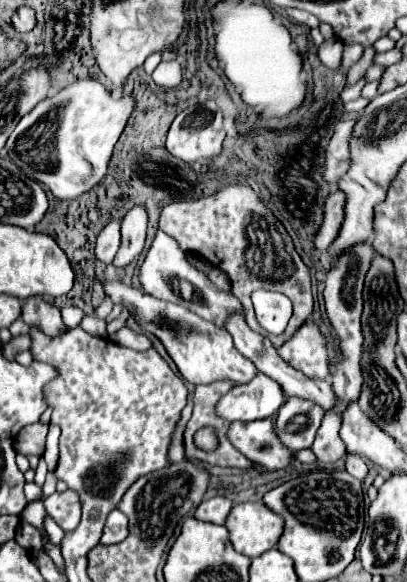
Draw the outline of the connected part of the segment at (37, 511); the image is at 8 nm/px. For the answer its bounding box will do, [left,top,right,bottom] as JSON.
[22,502,48,548]

